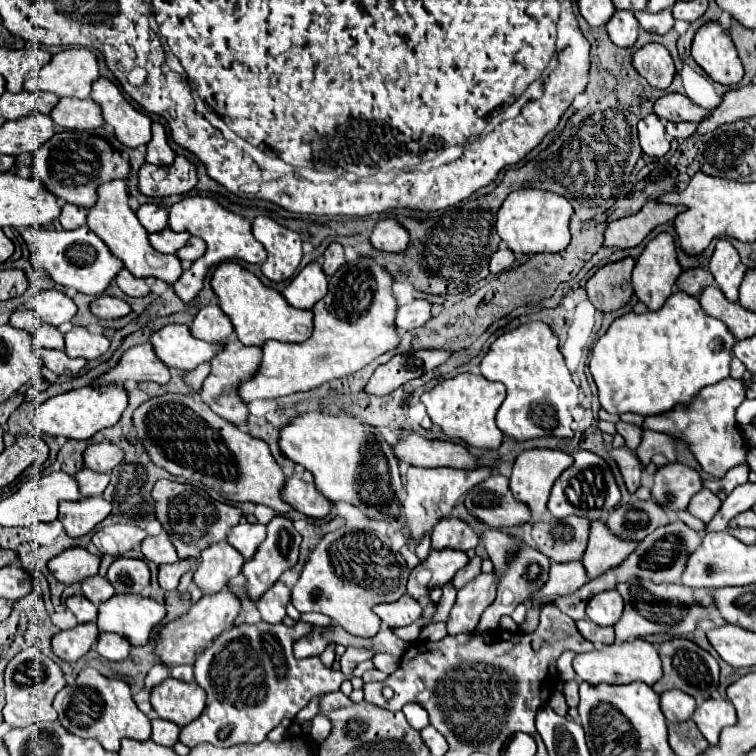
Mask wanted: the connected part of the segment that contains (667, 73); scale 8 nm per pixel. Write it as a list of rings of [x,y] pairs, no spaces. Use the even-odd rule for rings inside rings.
[[[647,43],[631,57],[633,67],[641,73],[651,87],[667,89],[675,75],[675,65],[669,51],[661,43]]]

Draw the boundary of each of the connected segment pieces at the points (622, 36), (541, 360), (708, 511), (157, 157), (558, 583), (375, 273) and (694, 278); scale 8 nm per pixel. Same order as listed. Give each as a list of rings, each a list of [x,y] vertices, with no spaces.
[[[615,11],[613,17],[605,23],[607,35],[613,39],[619,47],[631,47],[637,41],[637,19],[629,11]]]
[[[525,323],[497,337],[481,361],[481,375],[491,381],[501,381],[507,387],[507,397],[497,411],[497,427],[517,439],[535,437],[573,437],[571,409],[579,405],[577,385],[559,353],[555,333],[545,323]]]
[[[701,489],[701,491],[691,499],[691,503],[689,503],[689,507],[687,507],[687,511],[689,511],[691,515],[695,515],[697,519],[701,519],[701,521],[705,521],[705,523],[709,523],[709,521],[715,517],[717,509],[721,509],[721,499],[719,499],[715,493],[711,493],[709,489]]]
[[[153,123],[153,139],[147,145],[147,163],[153,165],[171,165],[175,159],[175,151],[169,145],[167,131],[161,123]]]
[[[569,561],[569,563],[551,563],[549,569],[549,581],[541,587],[541,591],[537,591],[531,601],[549,597],[549,595],[569,595],[575,593],[583,583],[587,583],[587,575],[585,575],[585,567],[581,561]]]
[[[359,257],[357,263],[345,263],[337,273],[329,279],[329,293],[325,299],[317,301],[313,305],[315,315],[315,329],[313,335],[303,343],[281,343],[281,341],[267,341],[263,345],[263,363],[259,373],[245,381],[245,385],[239,387],[243,401],[253,399],[275,399],[275,397],[287,397],[299,391],[315,389],[327,381],[347,377],[351,373],[357,373],[367,363],[371,363],[375,357],[383,355],[389,349],[395,349],[401,343],[401,337],[397,333],[395,325],[395,313],[397,313],[397,299],[393,297],[393,277],[391,273],[373,257]]]
[[[693,267],[693,269],[685,269],[681,273],[681,277],[677,279],[677,287],[693,297],[697,297],[705,287],[713,285],[715,279],[711,275],[709,269],[703,269],[703,267]]]

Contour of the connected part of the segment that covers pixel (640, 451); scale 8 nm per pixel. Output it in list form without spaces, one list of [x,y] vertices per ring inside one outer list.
[[[645,429],[641,445],[637,447],[637,455],[641,457],[641,463],[647,465],[651,461],[653,453],[665,455],[669,461],[677,461],[677,457],[679,457],[679,453],[675,449],[675,439],[673,437],[669,437],[667,433]]]

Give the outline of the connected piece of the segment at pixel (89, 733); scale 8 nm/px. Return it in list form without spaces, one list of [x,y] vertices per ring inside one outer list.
[[[85,667],[77,675],[75,685],[67,685],[65,689],[61,689],[53,701],[53,707],[59,713],[61,725],[65,725],[79,737],[97,739],[107,751],[119,751],[119,743],[123,737],[137,741],[145,741],[151,737],[149,717],[141,713],[131,699],[129,685],[123,679],[109,679],[93,667]]]

